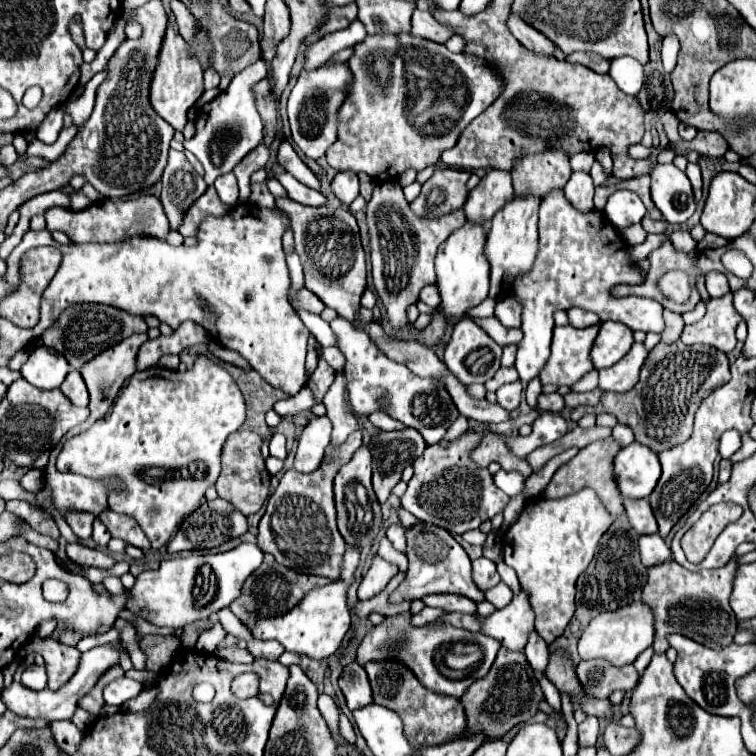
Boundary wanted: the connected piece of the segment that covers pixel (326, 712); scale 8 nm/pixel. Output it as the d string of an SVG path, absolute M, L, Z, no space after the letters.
M320 694L317 706L325 718L334 740L339 744L347 744L347 740L339 732L339 709L334 699L327 694Z

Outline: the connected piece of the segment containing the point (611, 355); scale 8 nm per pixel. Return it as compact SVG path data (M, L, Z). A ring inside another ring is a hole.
M601 322L597 340L591 348L591 360L595 370L609 368L619 362L633 344L633 332L619 322Z

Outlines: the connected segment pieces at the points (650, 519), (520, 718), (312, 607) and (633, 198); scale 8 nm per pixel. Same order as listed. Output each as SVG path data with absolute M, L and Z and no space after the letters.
M625 498L623 506L629 516L629 524L637 530L637 534L655 534L657 532L657 522L655 522L655 516L653 516L653 510L651 510L647 498L641 498L641 500Z
M499 648L489 674L479 678L461 698L467 712L467 724L471 728L471 734L485 730L487 740L501 738L517 722L527 722L529 718L533 718L533 714L537 712L537 704L541 700L543 700L543 692L533 676L533 670L525 654L509 652L507 648Z
M347 546L347 552L345 552L343 564L341 564L341 576L335 582L307 592L303 596L301 604L293 606L289 612L285 612L285 616L257 620L257 624L253 624L253 628L249 628L251 634L257 640L277 640L283 644L285 650L305 654L313 660L329 658L341 646L341 640L347 634L349 624L351 624L351 616L349 616L349 608L347 608L347 590L355 582L357 566L359 566L359 552L357 552L357 548Z
M615 190L605 206L605 218L617 228L641 222L645 212L641 198L631 190Z

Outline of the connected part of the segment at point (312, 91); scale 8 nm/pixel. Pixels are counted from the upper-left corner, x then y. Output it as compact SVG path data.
M337 64L329 68L321 66L319 70L313 72L301 72L287 102L287 116L293 140L303 150L305 156L319 160L327 152L327 148L337 140L337 112L345 100L349 80L351 72L347 64Z

